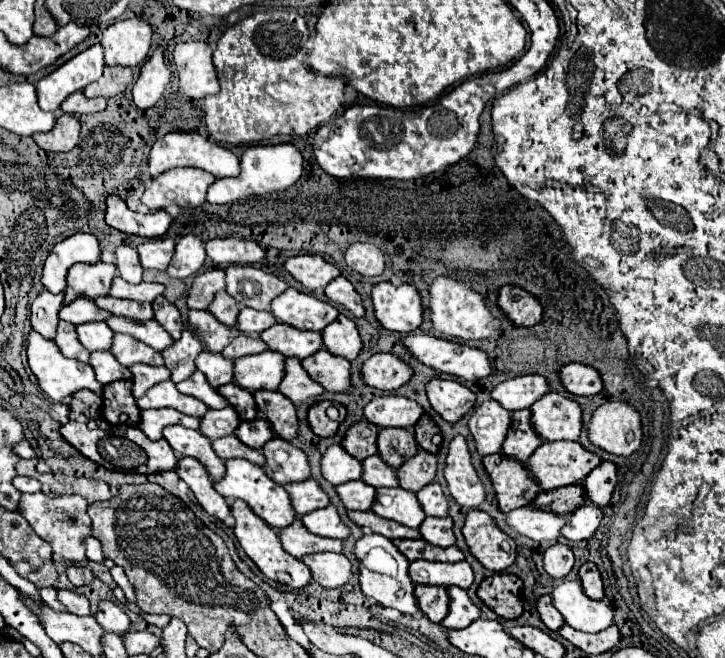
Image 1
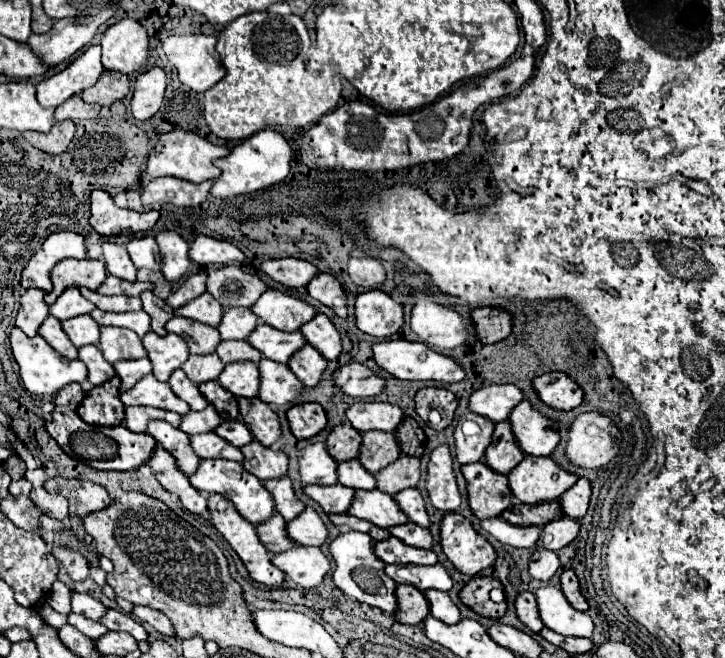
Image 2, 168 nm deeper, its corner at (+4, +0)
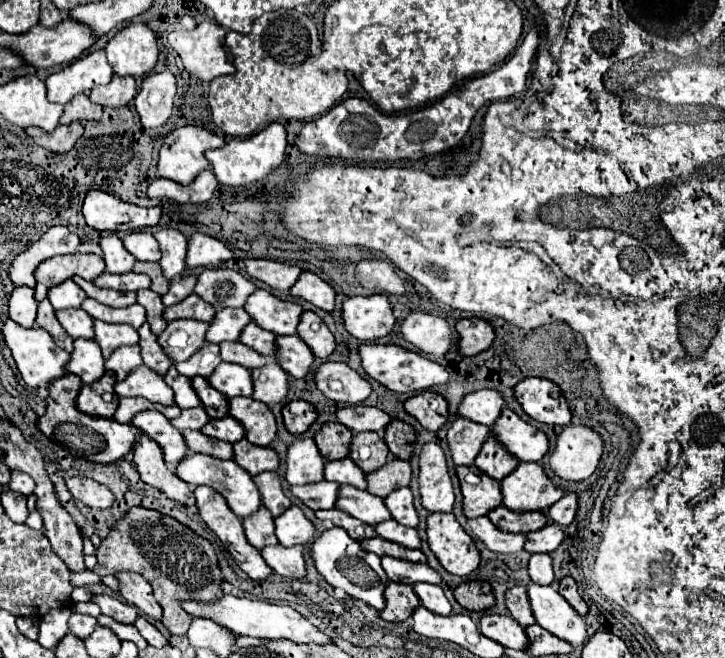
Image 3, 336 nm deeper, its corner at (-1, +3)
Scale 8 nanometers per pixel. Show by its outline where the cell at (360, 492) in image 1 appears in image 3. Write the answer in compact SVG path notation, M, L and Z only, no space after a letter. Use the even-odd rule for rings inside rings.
M318 481L310 485L294 485L290 487L290 493L298 497L306 507L310 509L332 509L338 493L338 485L328 481Z

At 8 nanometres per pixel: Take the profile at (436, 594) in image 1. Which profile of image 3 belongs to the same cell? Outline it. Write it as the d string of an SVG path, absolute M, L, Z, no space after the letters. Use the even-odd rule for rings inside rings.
M388 583L384 589L384 601L386 607L382 611L378 611L378 615L384 621L406 621L412 613L412 609L416 609L420 605L418 597L414 595L410 585L398 585L398 583Z

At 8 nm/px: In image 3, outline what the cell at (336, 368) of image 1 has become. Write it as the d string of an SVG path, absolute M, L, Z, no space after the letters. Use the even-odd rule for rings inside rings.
M288 335L276 337L276 361L290 377L300 379L314 363L314 355L310 349L306 349L306 345L302 345L302 339L298 335Z

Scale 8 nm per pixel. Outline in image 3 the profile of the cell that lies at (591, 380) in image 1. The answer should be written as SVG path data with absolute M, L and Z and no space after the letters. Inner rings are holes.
M526 377L514 387L514 397L522 411L548 425L568 425L570 411L558 385L540 377Z

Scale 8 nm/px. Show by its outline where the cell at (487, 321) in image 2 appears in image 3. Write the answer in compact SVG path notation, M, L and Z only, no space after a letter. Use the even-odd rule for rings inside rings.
M462 319L456 323L458 331L458 353L474 357L492 345L494 329L484 319Z

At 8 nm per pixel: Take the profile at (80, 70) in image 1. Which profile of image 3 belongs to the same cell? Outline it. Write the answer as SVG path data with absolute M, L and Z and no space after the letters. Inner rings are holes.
M104 49L90 51L76 59L74 63L70 63L68 67L54 71L46 79L48 99L64 105L78 93L90 91L96 85L108 85L112 77L114 73L106 61L106 51Z

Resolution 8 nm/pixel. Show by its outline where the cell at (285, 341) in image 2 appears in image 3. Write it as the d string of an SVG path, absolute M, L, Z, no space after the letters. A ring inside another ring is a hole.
M250 321L250 323L242 329L238 341L244 343L246 347L258 351L260 355L274 357L274 337L276 337L276 335L272 335L272 333L264 331L264 329L258 329L258 325L254 325L254 321Z

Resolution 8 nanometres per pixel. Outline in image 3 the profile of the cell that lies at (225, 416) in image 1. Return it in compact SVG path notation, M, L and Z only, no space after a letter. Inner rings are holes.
M194 407L194 409L182 409L180 417L172 419L170 423L178 429L178 431L184 431L184 429L202 429L202 425L206 425L210 417L206 417L206 411L202 407Z

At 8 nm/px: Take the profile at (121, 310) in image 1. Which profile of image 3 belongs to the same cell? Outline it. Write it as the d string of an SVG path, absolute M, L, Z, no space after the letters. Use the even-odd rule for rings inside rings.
M72 277L74 283L78 283L84 293L104 305L110 305L110 307L128 307L128 305L134 305L136 303L136 293L122 293L122 291L114 291L114 289L100 289L96 287L92 281L86 281L82 277Z

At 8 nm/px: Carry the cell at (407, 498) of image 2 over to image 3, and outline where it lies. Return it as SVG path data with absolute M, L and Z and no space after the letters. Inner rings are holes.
M402 487L394 493L390 493L384 499L384 505L390 511L392 519L398 521L400 525L406 525L406 527L416 527L418 525L418 513L412 505L412 493L410 493L408 487Z

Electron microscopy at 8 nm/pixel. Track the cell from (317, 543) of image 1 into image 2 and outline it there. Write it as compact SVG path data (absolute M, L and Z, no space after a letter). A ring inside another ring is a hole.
M275 512L275 516L271 516L267 522L257 526L259 538L265 544L265 548L269 548L269 552L277 554L277 552L285 552L285 550L291 550L291 548L297 546L289 538L285 526L287 526L287 522L285 522L285 518L279 512Z

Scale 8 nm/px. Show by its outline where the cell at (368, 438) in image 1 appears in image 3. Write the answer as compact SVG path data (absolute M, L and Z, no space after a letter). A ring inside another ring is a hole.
M324 423L322 429L314 435L314 441L326 461L336 461L348 457L350 437L350 429L346 429L342 423Z

